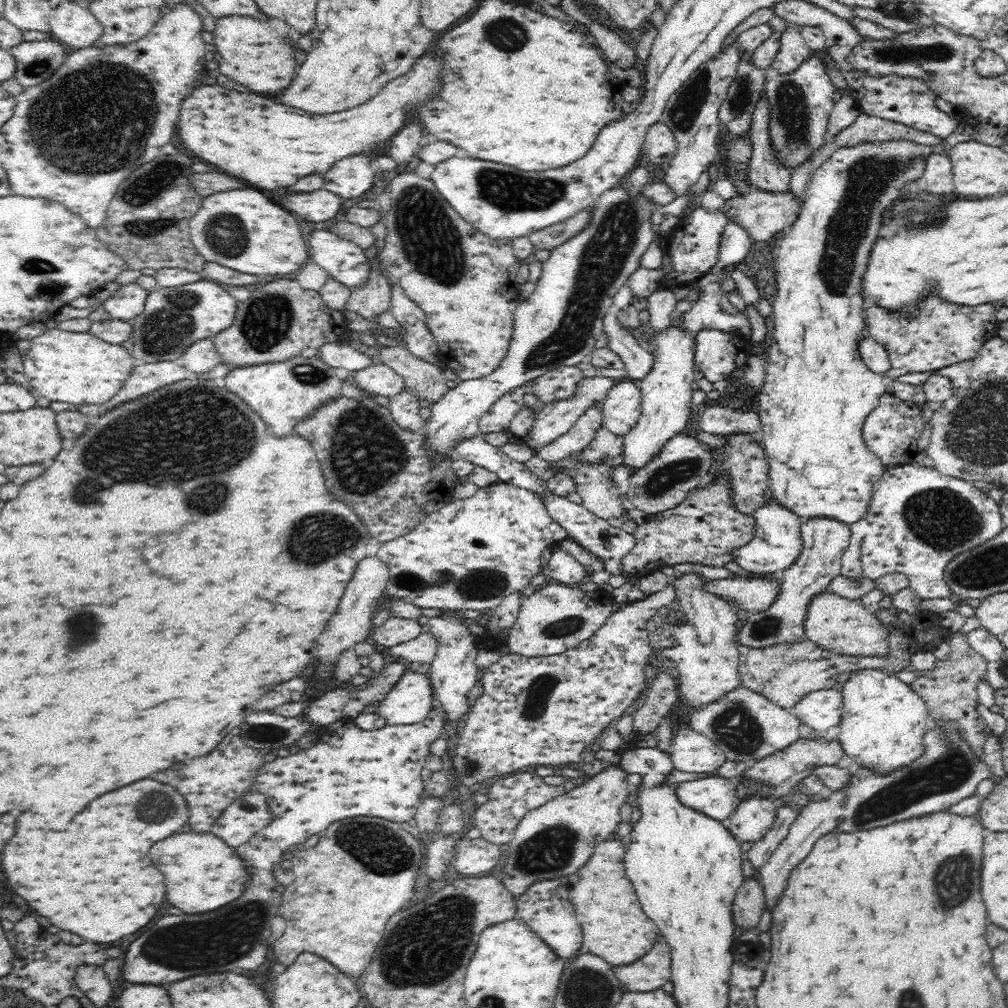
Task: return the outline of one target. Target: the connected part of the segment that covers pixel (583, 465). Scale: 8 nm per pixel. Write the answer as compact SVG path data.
M579 451L572 452L564 460L558 460L553 464L557 471L565 470L564 473L572 478L574 485L576 485L576 490L574 491L582 498L581 505L592 511L598 518L606 521L609 518L620 518L629 508L625 493L613 481L612 473L615 469L612 466L612 458L606 458L606 460L600 460L600 462L583 462L581 460L581 451Z

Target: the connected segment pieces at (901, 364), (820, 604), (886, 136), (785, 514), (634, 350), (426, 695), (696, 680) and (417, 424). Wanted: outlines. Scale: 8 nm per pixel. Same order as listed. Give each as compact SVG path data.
M936 296L926 298L920 306L920 316L908 319L892 316L880 306L872 306L866 312L865 333L880 343L888 353L890 368L882 376L888 381L897 380L903 374L936 372L939 368L976 358L985 342L999 336L999 321L992 304L982 306L956 306L942 302Z
M832 591L816 595L810 601L804 624L806 640L839 656L888 656L889 628L886 628L874 614L870 614L860 602L856 602L856 599L845 598Z
M866 114L858 116L852 125L840 130L834 136L834 142L838 148L853 147L860 143L881 143L895 140L912 141L926 146L943 142L943 139L929 132Z
M772 502L771 505L762 505L753 512L755 520L754 537L752 540L733 551L733 560L744 568L746 572L754 574L775 574L786 570L794 561L798 559L802 551L801 524L800 517L792 511Z
M611 311L604 316L603 332L606 335L606 346L612 349L624 363L624 370L629 378L644 378L654 364L652 353L647 352L640 346L638 339L630 336L629 332L623 328L616 318L615 311Z
M406 671L380 701L377 713L387 725L413 725L427 717L435 705L432 685L426 674Z
M680 574L674 581L676 601L686 622L678 625L674 638L676 646L672 661L677 670L677 692L684 704L696 710L723 699L728 693L743 686L740 658L736 642L736 607L734 604L703 589L707 580L698 574Z
M407 389L389 400L390 412L401 429L417 431L422 428L423 419L420 417L418 400L419 397Z

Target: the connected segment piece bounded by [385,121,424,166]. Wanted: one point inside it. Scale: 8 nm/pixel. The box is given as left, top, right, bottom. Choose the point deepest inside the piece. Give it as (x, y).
(406, 142)

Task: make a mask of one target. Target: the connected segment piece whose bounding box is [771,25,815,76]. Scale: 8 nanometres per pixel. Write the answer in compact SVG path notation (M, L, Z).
M788 25L781 38L780 52L772 62L771 67L778 71L778 75L796 72L808 58L815 55L806 45L804 37L793 25Z

